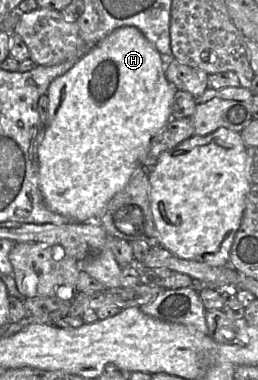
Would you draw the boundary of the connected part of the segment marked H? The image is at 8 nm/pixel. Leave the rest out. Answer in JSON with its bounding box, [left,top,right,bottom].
[37,26,177,223]

